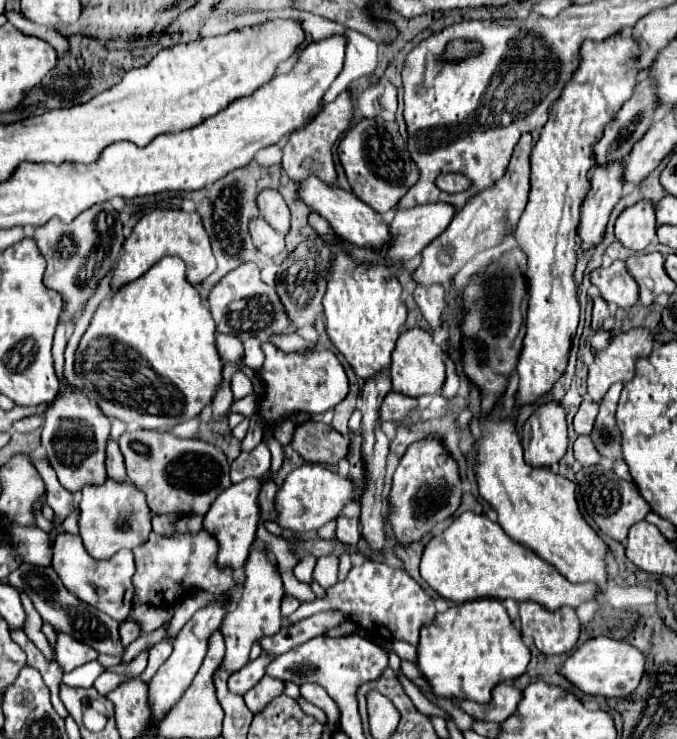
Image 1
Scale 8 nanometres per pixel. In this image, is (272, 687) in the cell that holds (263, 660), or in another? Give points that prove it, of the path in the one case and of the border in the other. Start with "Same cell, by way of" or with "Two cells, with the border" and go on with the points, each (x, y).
Two cells, with the border (243, 695), (248, 690), (250, 690), (250, 688), (253, 688), (266, 675)

